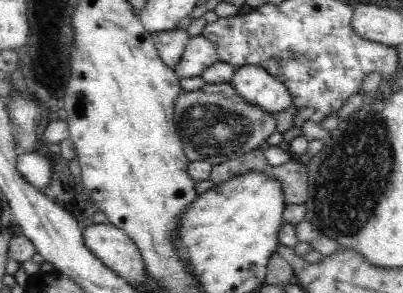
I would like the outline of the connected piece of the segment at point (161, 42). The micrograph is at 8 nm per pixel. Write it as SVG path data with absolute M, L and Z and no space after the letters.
M177 27L168 31L151 33L158 56L170 69L175 71L175 67L180 63L190 35L191 33L185 29Z

